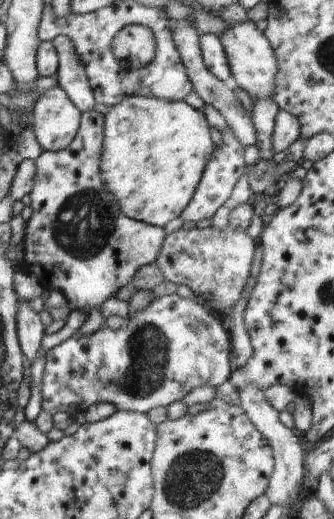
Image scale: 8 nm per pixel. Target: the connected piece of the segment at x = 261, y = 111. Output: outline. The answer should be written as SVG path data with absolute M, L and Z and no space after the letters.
M272 98L254 100L253 110L249 112L255 133L257 133L256 141L260 157L265 160L273 158L272 133L274 132L275 118L279 112L279 106L273 102Z

